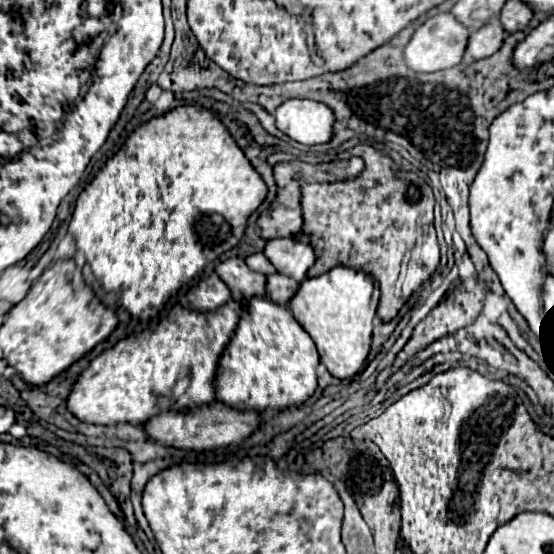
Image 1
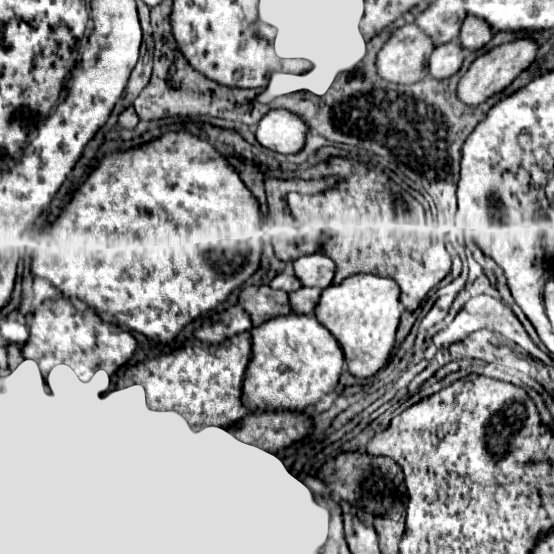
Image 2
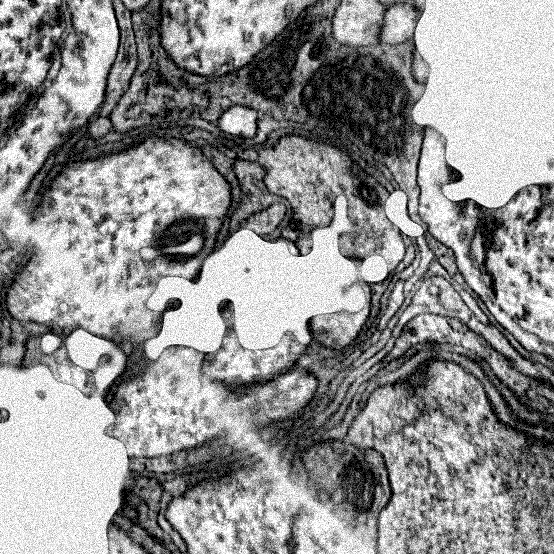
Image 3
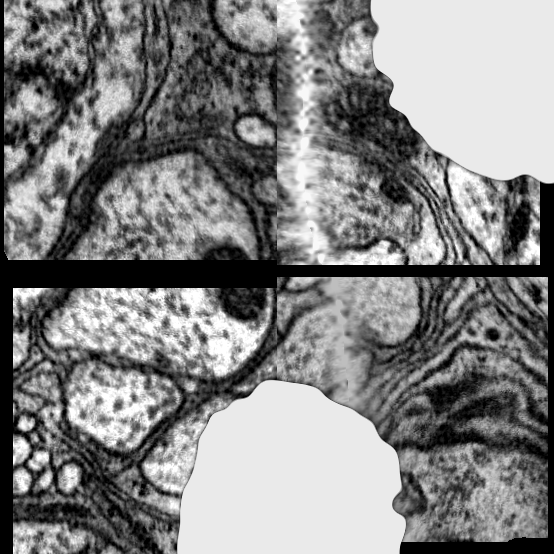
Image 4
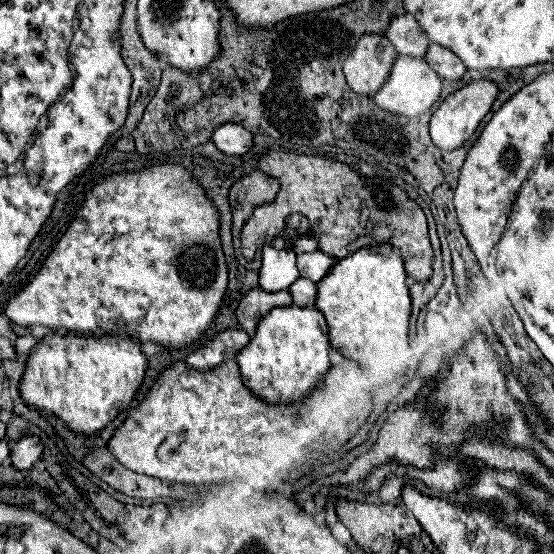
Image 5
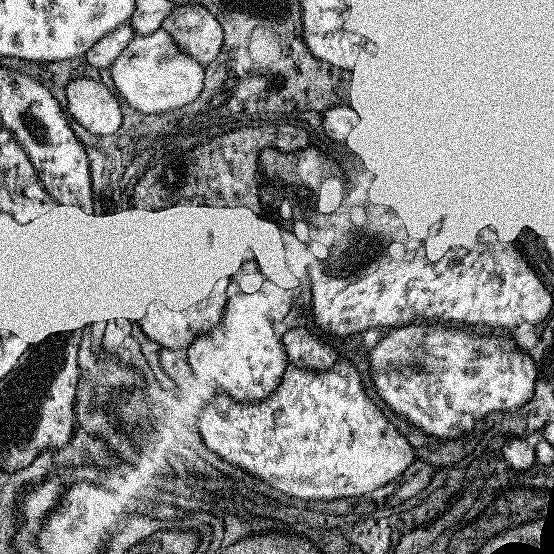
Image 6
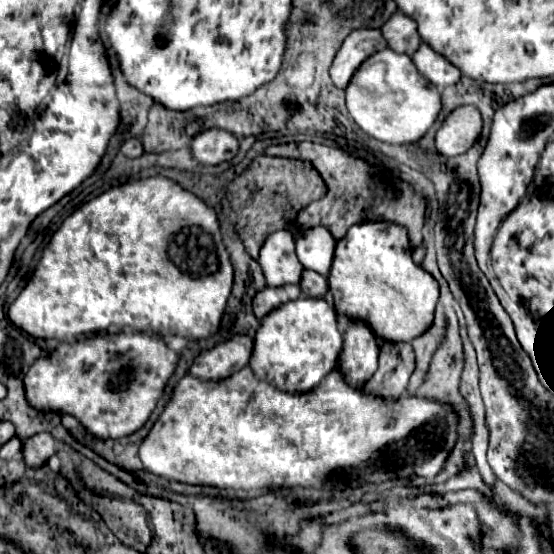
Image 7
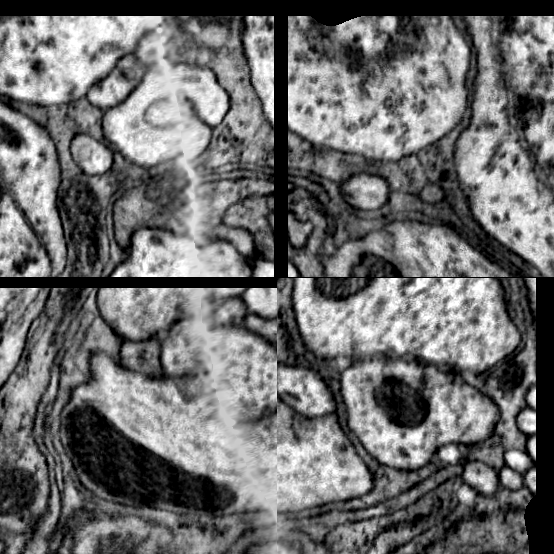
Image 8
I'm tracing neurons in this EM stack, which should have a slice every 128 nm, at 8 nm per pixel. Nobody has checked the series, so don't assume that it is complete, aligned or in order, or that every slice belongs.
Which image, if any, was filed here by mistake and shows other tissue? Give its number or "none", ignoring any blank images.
none

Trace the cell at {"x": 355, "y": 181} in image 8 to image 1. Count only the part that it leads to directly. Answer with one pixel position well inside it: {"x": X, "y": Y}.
{"x": 306, "y": 121}

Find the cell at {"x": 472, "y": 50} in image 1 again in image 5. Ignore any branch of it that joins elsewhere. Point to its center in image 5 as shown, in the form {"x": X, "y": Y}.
{"x": 414, "y": 87}

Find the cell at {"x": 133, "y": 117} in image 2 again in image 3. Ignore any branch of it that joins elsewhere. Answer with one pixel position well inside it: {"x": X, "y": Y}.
{"x": 99, "y": 128}

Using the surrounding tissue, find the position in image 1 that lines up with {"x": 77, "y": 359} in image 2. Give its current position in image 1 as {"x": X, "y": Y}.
{"x": 50, "y": 348}

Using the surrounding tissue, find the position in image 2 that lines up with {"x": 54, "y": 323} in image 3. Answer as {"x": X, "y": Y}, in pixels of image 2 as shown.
{"x": 68, "y": 300}

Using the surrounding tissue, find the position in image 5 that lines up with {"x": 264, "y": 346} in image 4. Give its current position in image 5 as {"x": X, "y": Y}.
{"x": 214, "y": 317}

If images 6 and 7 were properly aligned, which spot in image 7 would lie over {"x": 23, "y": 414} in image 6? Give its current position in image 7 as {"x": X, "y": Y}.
{"x": 538, "y": 426}

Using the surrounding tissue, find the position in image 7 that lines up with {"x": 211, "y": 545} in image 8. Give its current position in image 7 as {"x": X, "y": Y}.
{"x": 322, "y": 531}

